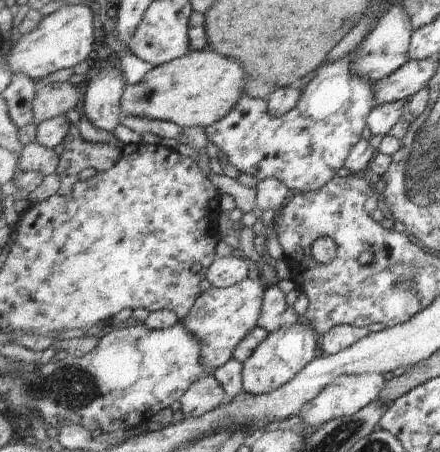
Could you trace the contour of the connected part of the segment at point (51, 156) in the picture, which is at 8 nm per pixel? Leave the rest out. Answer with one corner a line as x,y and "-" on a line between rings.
32,142
23,146
20,153
20,172
38,172
44,175
57,173
59,156
53,149
44,147
40,142

